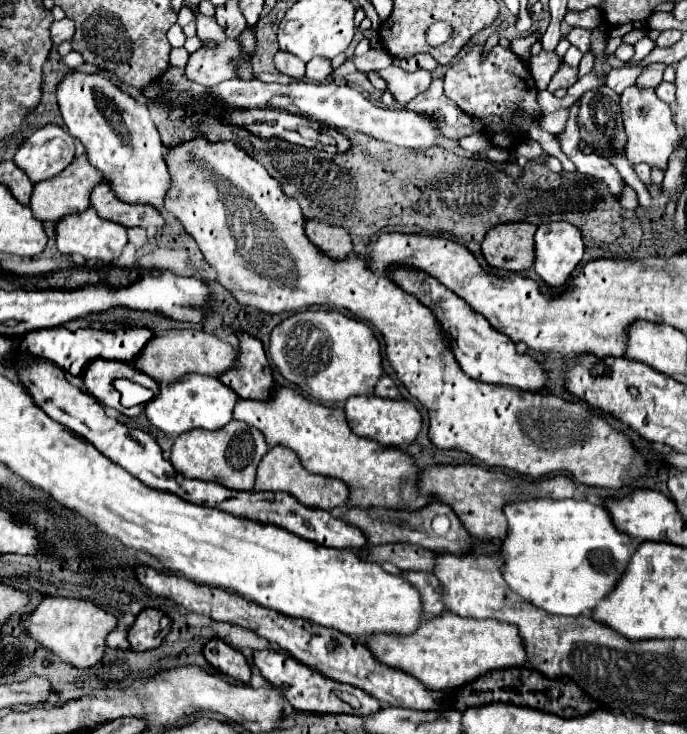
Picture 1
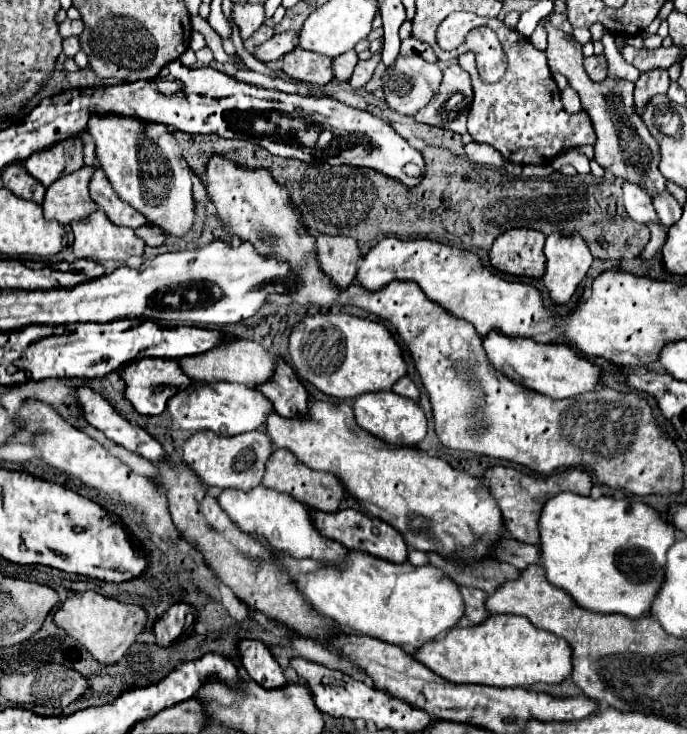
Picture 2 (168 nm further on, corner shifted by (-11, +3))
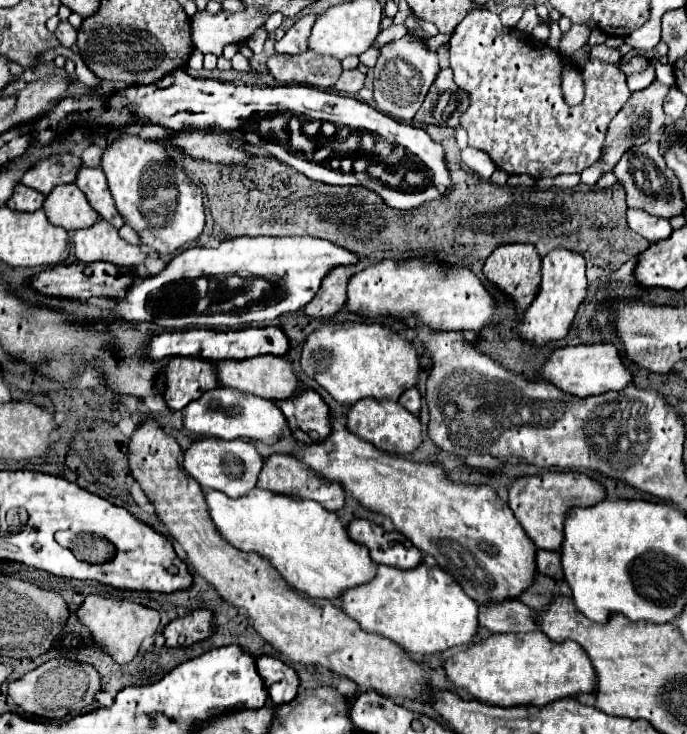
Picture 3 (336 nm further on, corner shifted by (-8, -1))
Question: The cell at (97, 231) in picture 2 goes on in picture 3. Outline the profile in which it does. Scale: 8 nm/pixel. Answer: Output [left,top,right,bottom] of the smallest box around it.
[72,219,146,267]

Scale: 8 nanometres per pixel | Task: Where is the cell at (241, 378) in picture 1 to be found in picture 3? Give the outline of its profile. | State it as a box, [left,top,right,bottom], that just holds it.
[276,389,328,443]

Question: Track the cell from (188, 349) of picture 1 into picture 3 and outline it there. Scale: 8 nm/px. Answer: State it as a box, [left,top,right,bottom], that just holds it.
[216,355,300,399]

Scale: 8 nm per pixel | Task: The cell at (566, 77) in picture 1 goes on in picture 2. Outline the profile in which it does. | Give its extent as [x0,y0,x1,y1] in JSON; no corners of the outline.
[585,55,607,81]

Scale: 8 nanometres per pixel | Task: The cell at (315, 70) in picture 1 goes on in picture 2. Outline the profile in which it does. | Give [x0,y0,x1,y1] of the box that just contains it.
[333,49,357,81]

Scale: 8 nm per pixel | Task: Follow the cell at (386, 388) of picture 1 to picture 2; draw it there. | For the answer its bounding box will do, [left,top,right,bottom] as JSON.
[393,377,419,401]

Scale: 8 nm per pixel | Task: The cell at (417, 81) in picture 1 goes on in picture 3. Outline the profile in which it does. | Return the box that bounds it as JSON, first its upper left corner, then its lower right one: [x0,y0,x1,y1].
[374,37,438,123]

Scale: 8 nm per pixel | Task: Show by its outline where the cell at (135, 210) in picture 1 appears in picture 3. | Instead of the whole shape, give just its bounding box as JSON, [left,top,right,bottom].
[76,167,124,229]

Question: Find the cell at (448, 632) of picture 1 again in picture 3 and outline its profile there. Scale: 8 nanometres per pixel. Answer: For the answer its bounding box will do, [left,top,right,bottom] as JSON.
[444,631,594,705]

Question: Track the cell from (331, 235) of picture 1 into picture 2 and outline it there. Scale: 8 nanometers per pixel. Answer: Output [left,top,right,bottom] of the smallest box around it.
[317,237,359,289]

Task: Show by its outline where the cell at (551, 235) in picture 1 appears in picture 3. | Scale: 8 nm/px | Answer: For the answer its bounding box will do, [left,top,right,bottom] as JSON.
[520,249,586,343]

